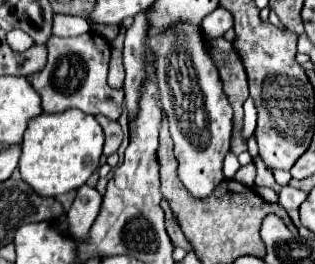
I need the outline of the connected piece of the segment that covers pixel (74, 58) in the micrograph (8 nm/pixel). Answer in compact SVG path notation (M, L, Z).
M85 33L79 37L67 37L67 39L51 35L45 47L49 55L45 69L29 75L29 83L39 93L41 107L45 113L61 113L71 107L77 107L83 113L119 119L125 93L123 89L113 89L107 85L111 47L101 35Z

